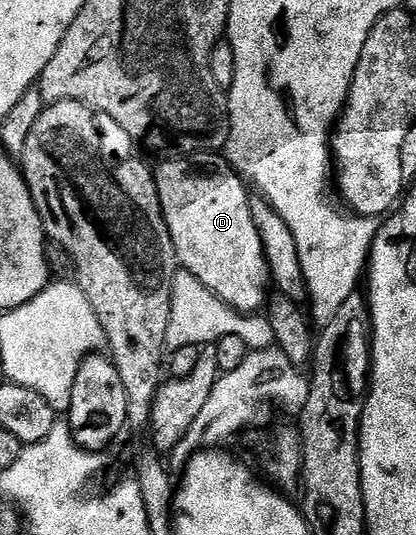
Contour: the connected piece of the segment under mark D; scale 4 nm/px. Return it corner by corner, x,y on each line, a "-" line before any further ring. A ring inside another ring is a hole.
195,152
193,156
163,160
166,161
154,172
154,181
160,194
164,222
172,234
179,265
196,278
200,278
200,282
204,282
204,286
208,286
212,294
219,296
223,302
238,312
261,313
268,300
266,284
268,288
271,278
260,234
256,234
256,222
252,222
250,209
252,196
246,181
234,171
230,161
222,154

